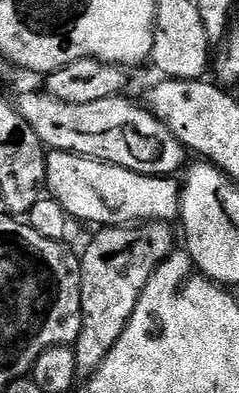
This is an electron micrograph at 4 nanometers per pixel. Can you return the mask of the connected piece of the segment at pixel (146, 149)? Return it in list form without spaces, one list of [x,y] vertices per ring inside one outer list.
[[[39,89],[39,91],[24,92],[19,99],[16,99],[16,106],[24,121],[28,121],[32,129],[36,129],[36,137],[40,137],[42,146],[50,151],[70,151],[73,155],[83,155],[89,159],[120,165],[141,175],[177,176],[179,174],[177,171],[181,172],[187,166],[186,146],[176,138],[172,129],[168,129],[168,125],[164,125],[145,105],[141,102],[133,103],[126,98],[122,95],[113,95],[104,101],[88,101],[88,105],[72,105]]]

